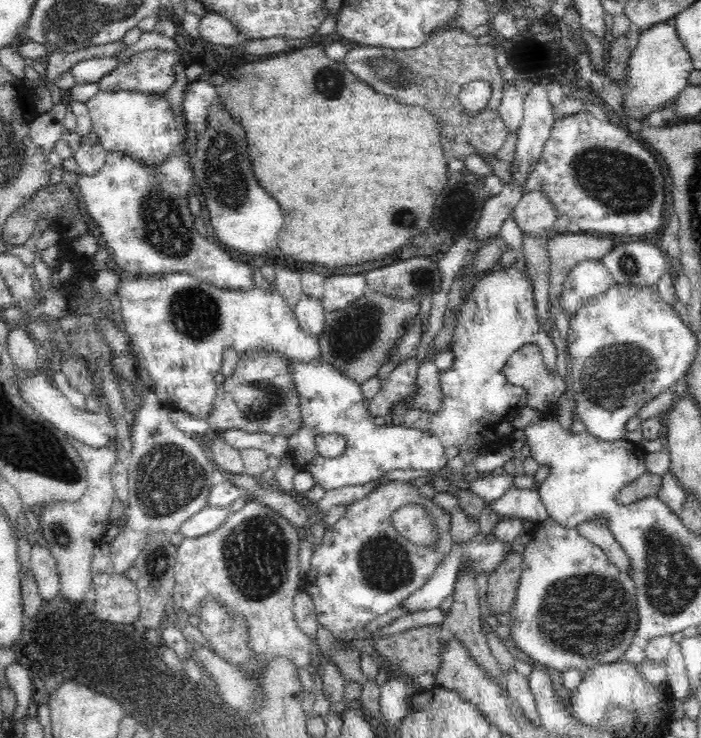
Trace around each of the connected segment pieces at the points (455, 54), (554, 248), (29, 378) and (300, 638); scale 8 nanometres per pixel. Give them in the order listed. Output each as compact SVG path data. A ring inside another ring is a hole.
M442 28L429 33L428 38L422 44L408 50L366 45L354 46L348 50L342 62L354 76L362 78L362 82L370 82L370 86L378 94L390 95L400 103L409 103L410 106L421 106L426 109L440 128L443 153L446 154L447 159L457 158L464 161L468 154L496 154L502 148L509 133L498 109L506 80L502 77L495 61L497 52L491 44L480 44L476 36L465 34L458 29ZM476 80L489 82L492 94L486 106L479 110L477 115L470 116L470 113L466 112L460 104L460 93L464 84L470 84Z
M572 230L565 234L554 234L549 238L548 249L551 263L549 290L552 290L549 292L549 301L556 307L559 294L554 294L554 290L562 290L564 280L570 276L574 266L584 260L602 260L614 250L614 242Z
M39 372L33 375L24 375L20 373L17 376L18 385L20 385L20 396L22 400L33 406L33 409L51 422L58 430L72 435L76 440L84 443L93 449L115 448L116 425L114 420L110 419L110 413L106 408L98 413L86 410L85 408L76 408L70 404L70 401L60 393L60 390L51 386L49 376L46 373Z
M248 498L239 511L228 514L226 521L224 521L224 524L222 524L220 528L200 538L185 538L180 546L176 547L175 587L173 588L172 602L176 604L177 610L182 608L184 612L188 612L188 614L192 614L192 616L199 616L200 602L202 602L206 596L217 596L221 604L227 608L229 616L243 616L243 618L247 618L247 645L252 652L264 654L266 658L281 656L282 658L291 660L298 668L306 668L307 670L307 667L310 666L310 660L312 660L312 653L310 653L311 641L309 636L298 628L293 613L294 597L300 591L299 587L303 584L303 580L300 578L300 561L298 561L298 546L300 546L301 539L301 531L297 530L288 520L285 520L280 513L272 510L268 505L260 501Z

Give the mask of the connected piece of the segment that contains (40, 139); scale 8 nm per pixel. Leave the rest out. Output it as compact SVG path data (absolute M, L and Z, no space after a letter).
M61 101L55 104L49 111L44 113L36 113L29 120L31 141L40 146L46 154L55 150L56 142L60 140L60 136L66 132L63 123L66 116L66 104Z

